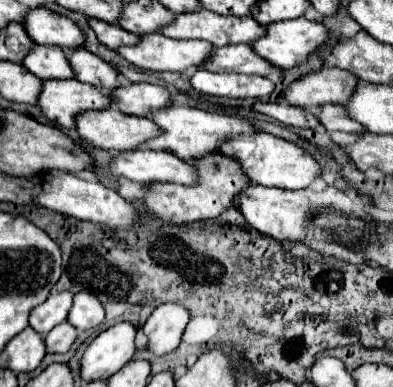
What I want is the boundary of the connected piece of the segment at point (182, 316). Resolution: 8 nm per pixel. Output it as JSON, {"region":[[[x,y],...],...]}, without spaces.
{"region":[[[161,304],[143,324],[143,332],[149,338],[147,350],[155,356],[165,356],[173,352],[183,336],[183,330],[189,322],[189,312],[179,304]]]}

